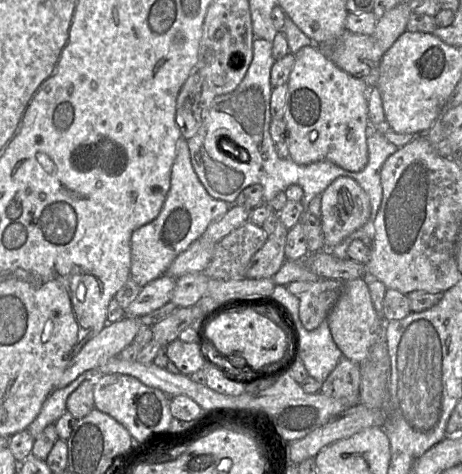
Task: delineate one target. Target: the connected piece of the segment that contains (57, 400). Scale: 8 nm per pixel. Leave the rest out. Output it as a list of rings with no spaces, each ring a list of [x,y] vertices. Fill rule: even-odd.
[[[86,371],[79,375],[69,385],[54,389],[44,401],[37,417],[26,428],[35,438],[46,426],[55,424],[55,422],[65,413],[66,401],[68,396],[87,378],[91,377],[93,371]]]

